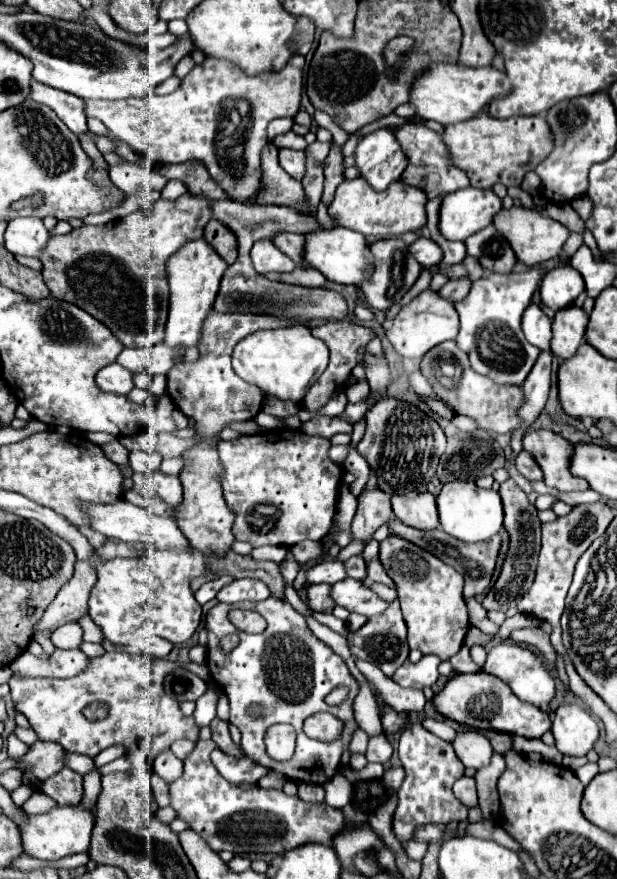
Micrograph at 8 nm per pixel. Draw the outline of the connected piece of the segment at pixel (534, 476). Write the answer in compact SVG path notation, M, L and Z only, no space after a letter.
M520 452L518 456L516 456L516 470L526 478L526 480L530 480L530 482L538 482L538 480L542 480L542 472L540 472L540 468L538 468L538 464L534 464L532 462L532 456L528 456L528 452Z

